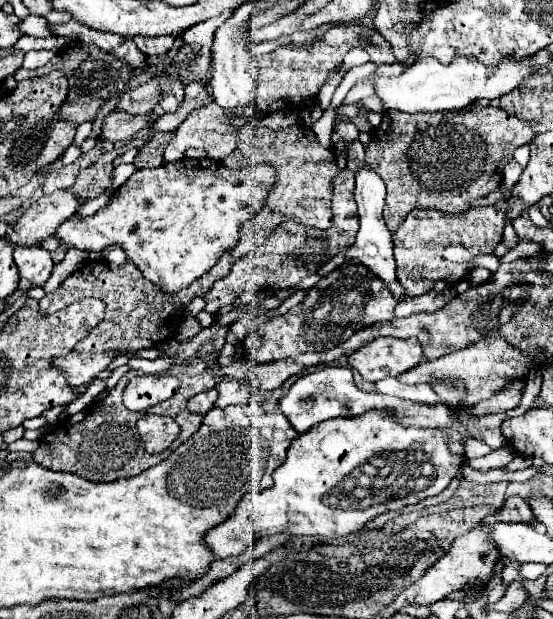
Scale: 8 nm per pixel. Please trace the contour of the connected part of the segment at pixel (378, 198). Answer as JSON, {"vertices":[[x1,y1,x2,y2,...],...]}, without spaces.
{"vertices":[[364,166,358,174,356,174,356,190,354,190,356,202,358,202,358,218,360,218,360,230,356,236,356,242,348,248,346,252,346,260,358,260,362,266,366,266,374,276,378,276,388,290,392,292,394,298,404,300,406,290,402,288,402,284,396,278,396,262,394,262,394,254,392,254,392,236,384,224,382,218,382,208,384,208,384,196,386,196,386,186,382,182,382,178,378,174,374,174,374,170,370,170,368,166]]}

